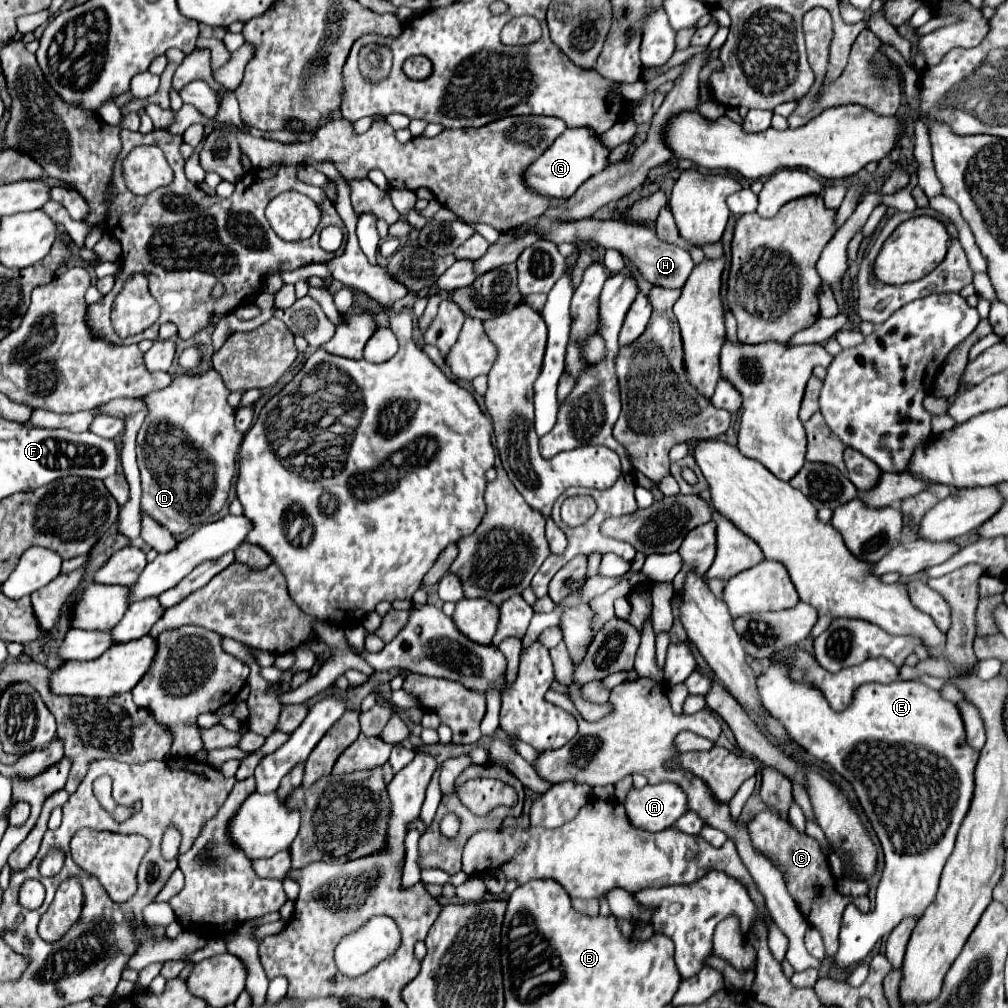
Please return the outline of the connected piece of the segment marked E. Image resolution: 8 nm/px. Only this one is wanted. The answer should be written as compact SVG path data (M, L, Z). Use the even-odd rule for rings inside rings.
M776 664L760 674L758 692L766 710L786 724L790 736L812 758L830 764L842 778L852 784L884 850L886 866L876 890L874 910L862 913L850 903L843 912L840 948L832 958L832 966L838 972L848 972L852 966L860 964L872 952L876 942L894 930L906 916L920 918L922 912L932 904L942 868L952 854L958 828L970 808L974 794L974 768L980 754L966 742L958 706L944 700L938 690L928 688L920 680L862 684L862 688L854 692L850 706L844 712L834 712L826 704L822 692L808 684L792 682L786 668Z

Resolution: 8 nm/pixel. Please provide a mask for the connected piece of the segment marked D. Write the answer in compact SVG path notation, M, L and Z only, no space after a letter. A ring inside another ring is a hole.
M208 370L204 374L180 374L172 380L172 384L164 390L152 392L144 396L148 414L138 430L138 468L142 478L142 508L154 520L164 522L164 526L172 534L182 534L192 526L200 526L210 522L226 504L232 478L236 474L236 450L242 442L242 434L234 428L236 410L226 402L230 390L224 386L222 376L216 370ZM166 448L194 448L190 458L182 454L182 458L166 458ZM182 462L182 474L176 464Z

